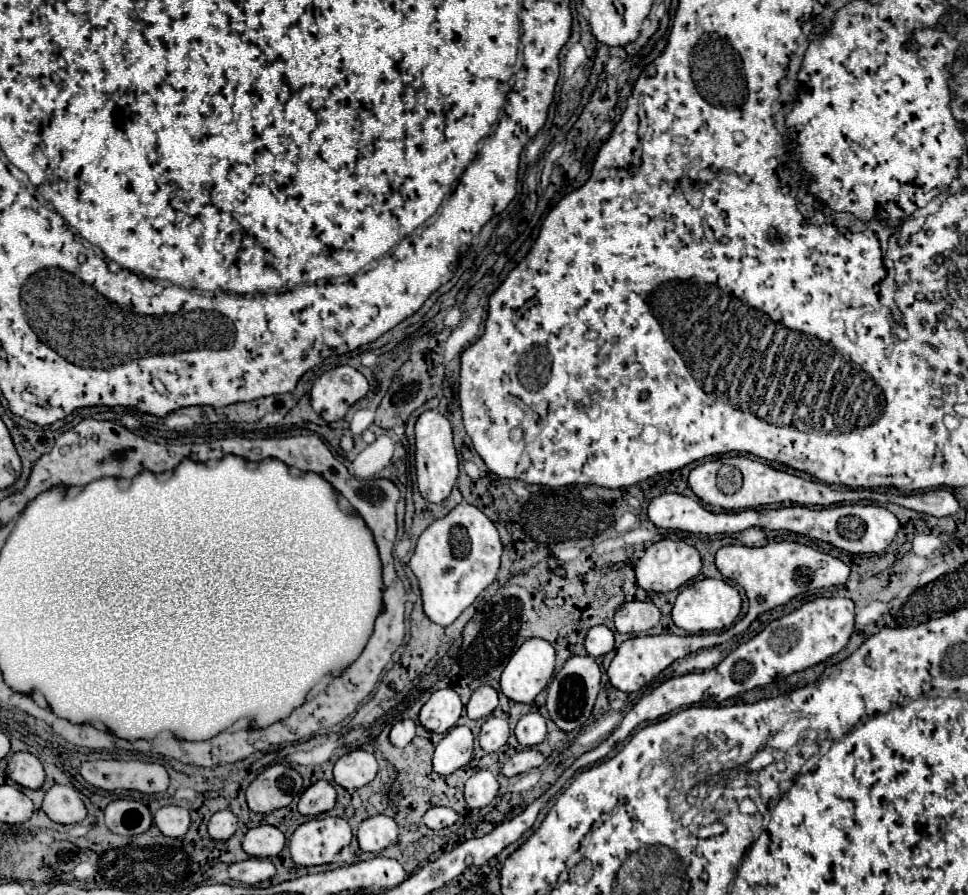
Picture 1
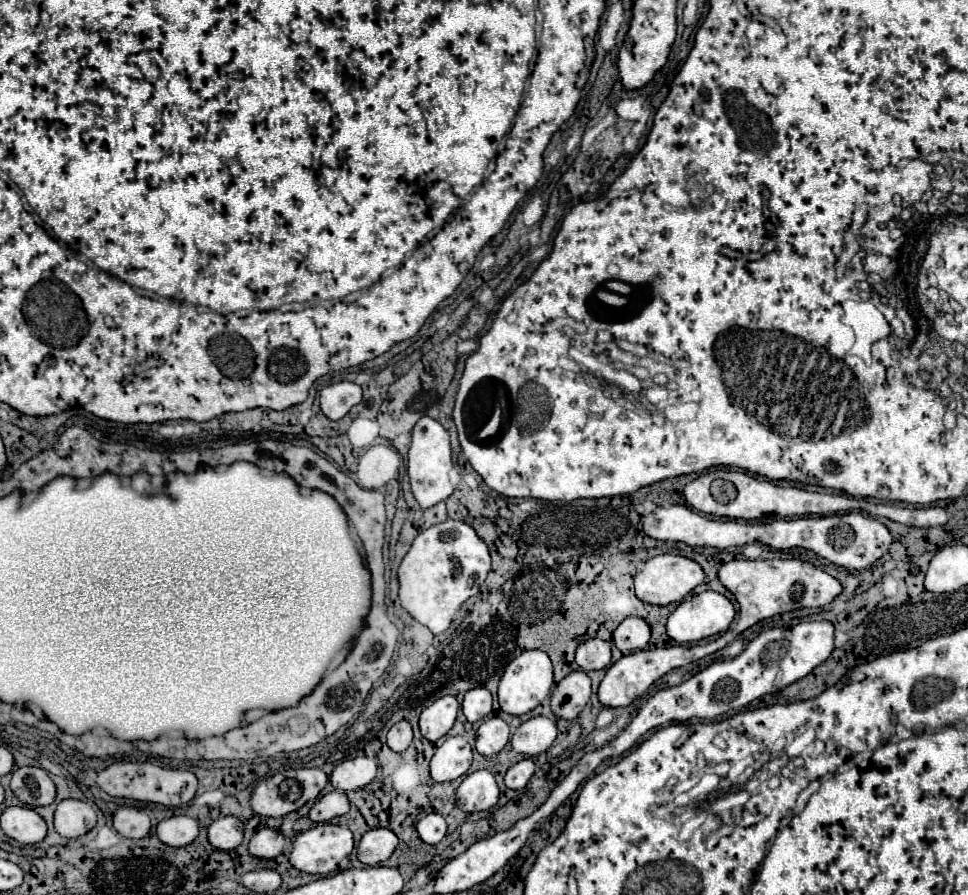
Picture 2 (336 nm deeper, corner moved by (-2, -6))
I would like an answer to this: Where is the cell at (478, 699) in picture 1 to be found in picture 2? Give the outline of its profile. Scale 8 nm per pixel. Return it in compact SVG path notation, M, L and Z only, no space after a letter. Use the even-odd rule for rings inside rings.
M476 687L476 689L470 689L470 691L464 695L462 713L464 713L464 717L466 717L470 723L484 719L490 711L492 711L492 695L490 695L488 689Z

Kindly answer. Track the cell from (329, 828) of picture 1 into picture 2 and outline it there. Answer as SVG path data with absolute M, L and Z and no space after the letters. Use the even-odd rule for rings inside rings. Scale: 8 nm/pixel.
M316 825L300 833L290 853L290 863L304 873L328 875L354 849L352 831L344 825Z

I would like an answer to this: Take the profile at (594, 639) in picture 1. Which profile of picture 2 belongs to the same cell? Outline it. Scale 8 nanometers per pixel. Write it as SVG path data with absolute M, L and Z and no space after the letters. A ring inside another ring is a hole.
M588 639L576 649L576 665L582 671L606 669L610 665L610 643L602 639Z

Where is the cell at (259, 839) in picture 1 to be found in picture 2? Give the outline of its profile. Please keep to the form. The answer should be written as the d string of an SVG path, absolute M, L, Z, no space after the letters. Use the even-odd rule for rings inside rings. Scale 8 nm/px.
M260 829L250 839L250 855L260 859L274 859L284 849L284 835L278 829Z

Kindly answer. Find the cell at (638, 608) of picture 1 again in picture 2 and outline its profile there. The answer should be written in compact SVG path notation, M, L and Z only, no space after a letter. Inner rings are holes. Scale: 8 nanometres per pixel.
M628 617L616 627L612 639L622 653L638 651L638 649L644 649L650 641L650 627L640 617Z

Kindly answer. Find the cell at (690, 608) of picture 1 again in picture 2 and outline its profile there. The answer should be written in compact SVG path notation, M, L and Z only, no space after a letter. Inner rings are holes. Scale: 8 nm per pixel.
M704 591L682 601L668 617L666 629L676 643L698 643L724 633L732 623L734 605L716 591Z

